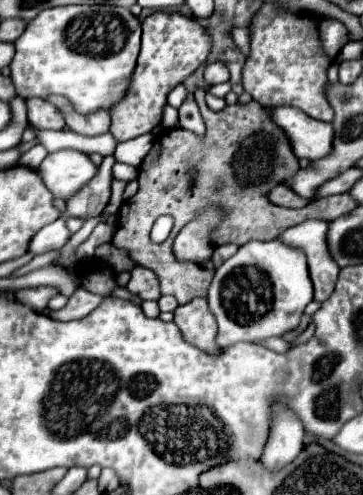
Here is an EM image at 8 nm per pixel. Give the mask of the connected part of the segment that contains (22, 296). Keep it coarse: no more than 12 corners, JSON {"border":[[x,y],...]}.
{"border":[[48,287],[20,289],[16,297],[44,311],[56,291]]}

